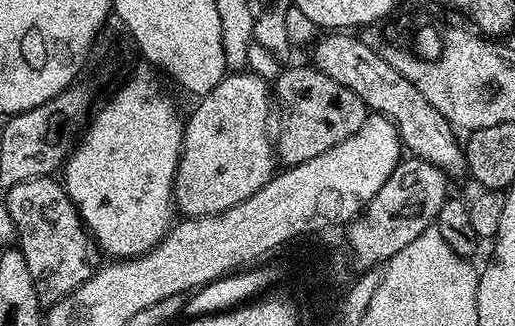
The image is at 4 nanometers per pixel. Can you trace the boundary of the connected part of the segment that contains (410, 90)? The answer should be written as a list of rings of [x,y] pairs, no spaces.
[[[345,31],[324,34],[311,51],[313,67],[354,91],[355,95],[363,99],[368,110],[391,118],[400,131],[402,146],[412,156],[439,167],[451,179],[461,175],[463,177],[468,172],[464,146],[450,121],[440,115],[413,83],[403,78],[395,67],[391,67],[375,47],[373,49],[353,36],[357,35]]]

